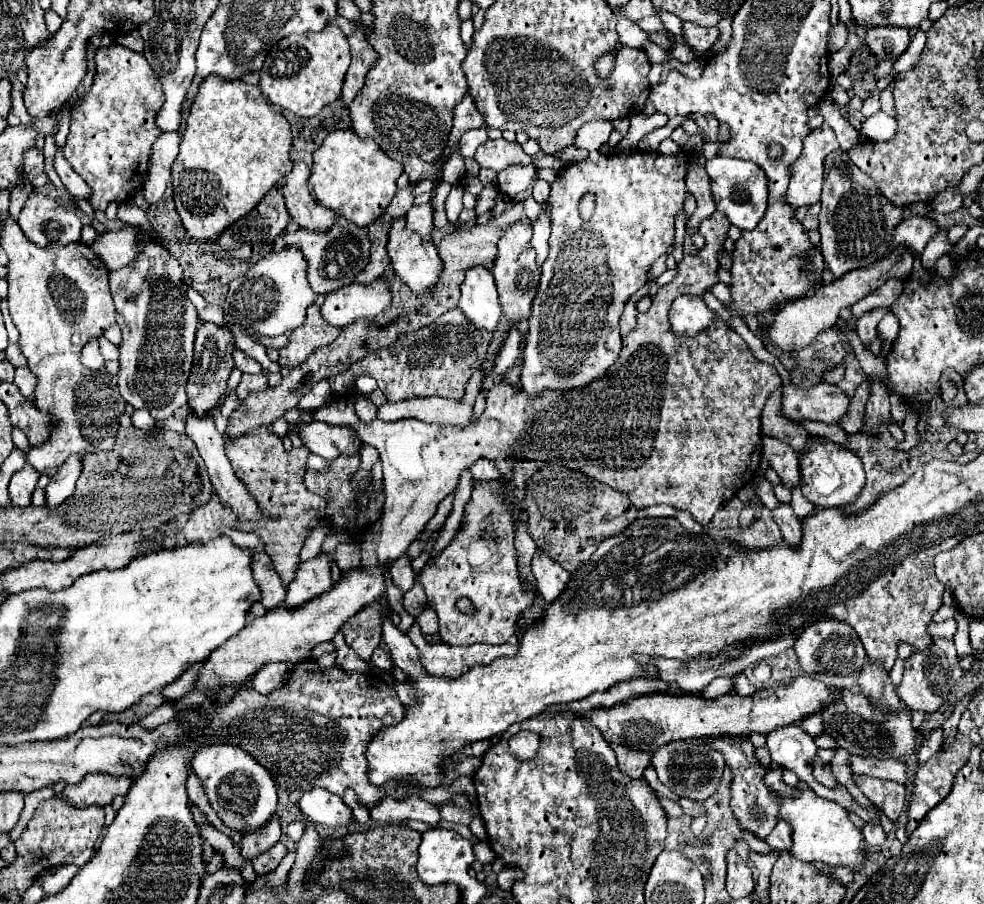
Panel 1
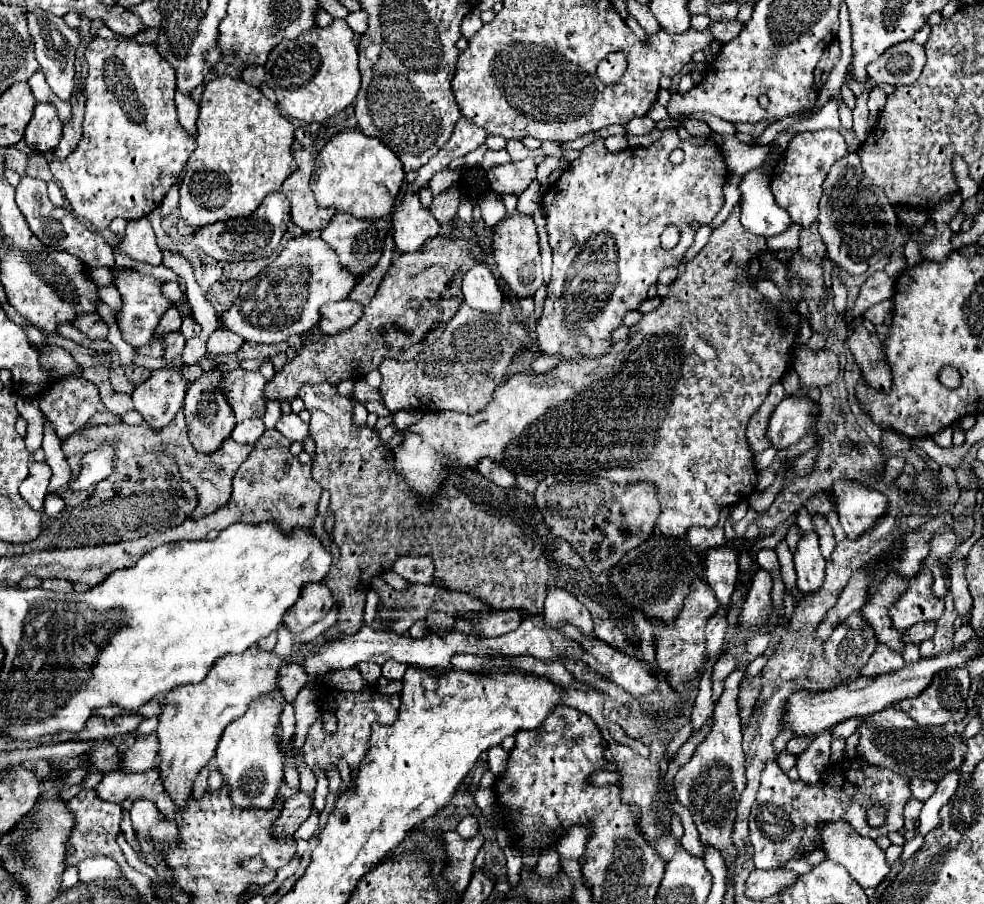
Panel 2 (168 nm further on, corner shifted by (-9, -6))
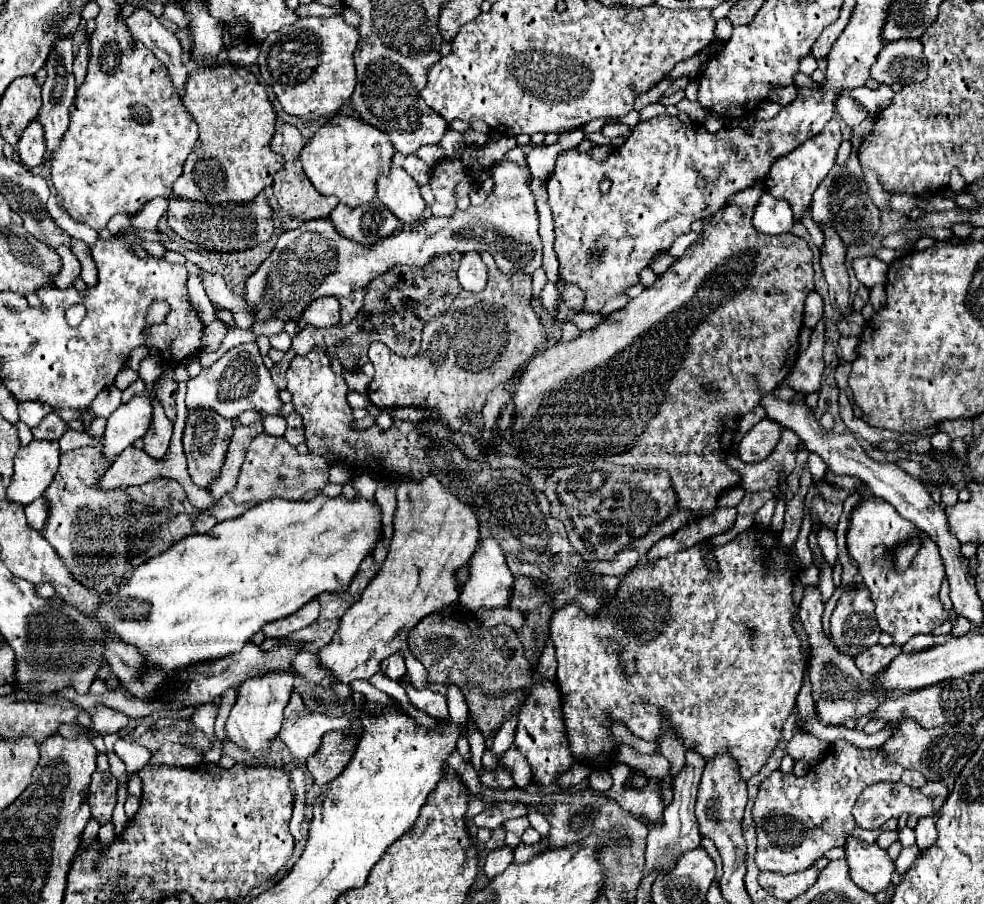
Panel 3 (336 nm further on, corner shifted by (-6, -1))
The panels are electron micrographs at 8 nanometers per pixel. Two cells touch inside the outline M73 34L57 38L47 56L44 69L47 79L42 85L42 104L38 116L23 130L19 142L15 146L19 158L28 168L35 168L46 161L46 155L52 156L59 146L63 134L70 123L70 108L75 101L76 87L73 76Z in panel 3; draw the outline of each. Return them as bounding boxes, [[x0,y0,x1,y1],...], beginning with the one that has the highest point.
[[36,34,76,156],[15,118,46,168]]

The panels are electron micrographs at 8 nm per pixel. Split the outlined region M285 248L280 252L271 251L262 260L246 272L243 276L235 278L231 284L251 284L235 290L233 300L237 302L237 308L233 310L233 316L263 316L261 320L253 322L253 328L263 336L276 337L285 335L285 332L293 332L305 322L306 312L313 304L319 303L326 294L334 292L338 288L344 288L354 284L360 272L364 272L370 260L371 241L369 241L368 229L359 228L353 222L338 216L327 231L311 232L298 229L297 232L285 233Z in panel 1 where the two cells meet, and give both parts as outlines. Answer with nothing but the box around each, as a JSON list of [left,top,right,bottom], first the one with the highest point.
[[285,216,371,299],[231,247,321,337]]

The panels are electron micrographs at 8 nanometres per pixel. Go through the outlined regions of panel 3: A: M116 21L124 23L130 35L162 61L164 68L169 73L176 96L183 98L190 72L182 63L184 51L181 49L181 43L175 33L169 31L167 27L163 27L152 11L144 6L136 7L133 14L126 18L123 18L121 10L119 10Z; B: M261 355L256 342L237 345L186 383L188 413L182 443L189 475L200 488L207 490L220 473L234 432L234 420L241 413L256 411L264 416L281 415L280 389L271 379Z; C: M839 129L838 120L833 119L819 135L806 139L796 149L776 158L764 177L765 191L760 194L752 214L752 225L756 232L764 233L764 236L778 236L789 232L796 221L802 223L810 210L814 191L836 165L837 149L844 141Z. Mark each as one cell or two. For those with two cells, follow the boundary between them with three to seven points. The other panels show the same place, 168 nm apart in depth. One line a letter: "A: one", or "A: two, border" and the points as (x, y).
A: one
B: two, border (188, 410), (195, 407), (213, 408), (222, 416), (233, 421)
C: two, border (765, 191), (776, 198), (786, 200), (790, 204), (791, 212), (796, 220)

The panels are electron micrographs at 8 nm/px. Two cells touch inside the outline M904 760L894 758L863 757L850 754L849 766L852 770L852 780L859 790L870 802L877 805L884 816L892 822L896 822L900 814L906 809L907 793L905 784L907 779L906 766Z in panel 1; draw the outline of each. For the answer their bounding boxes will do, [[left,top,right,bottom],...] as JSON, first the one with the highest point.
[[849,754,906,784],[852,773,907,822]]

